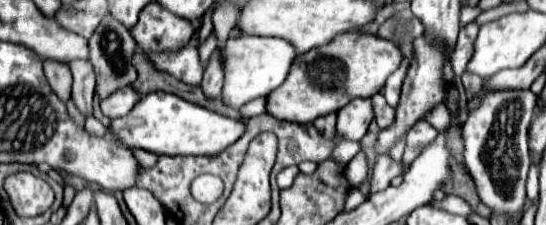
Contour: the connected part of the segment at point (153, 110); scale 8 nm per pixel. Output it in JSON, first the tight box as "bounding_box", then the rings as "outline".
{"bounding_box":[111,92,245,156],"outline":[[[153,92],[141,98],[141,102],[123,118],[115,118],[111,128],[115,130],[117,138],[135,148],[149,150],[153,154],[167,154],[167,156],[205,156],[205,154],[219,154],[241,134],[245,134],[245,124],[233,118],[227,118],[219,112],[207,110],[199,104],[187,102],[175,94],[167,92]]]}

